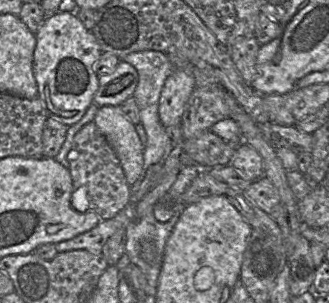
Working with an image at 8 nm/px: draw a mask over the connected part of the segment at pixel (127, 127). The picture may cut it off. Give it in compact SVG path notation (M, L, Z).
M119 106L99 107L93 121L116 153L127 183L132 186L140 176L144 163L143 146L135 125Z

